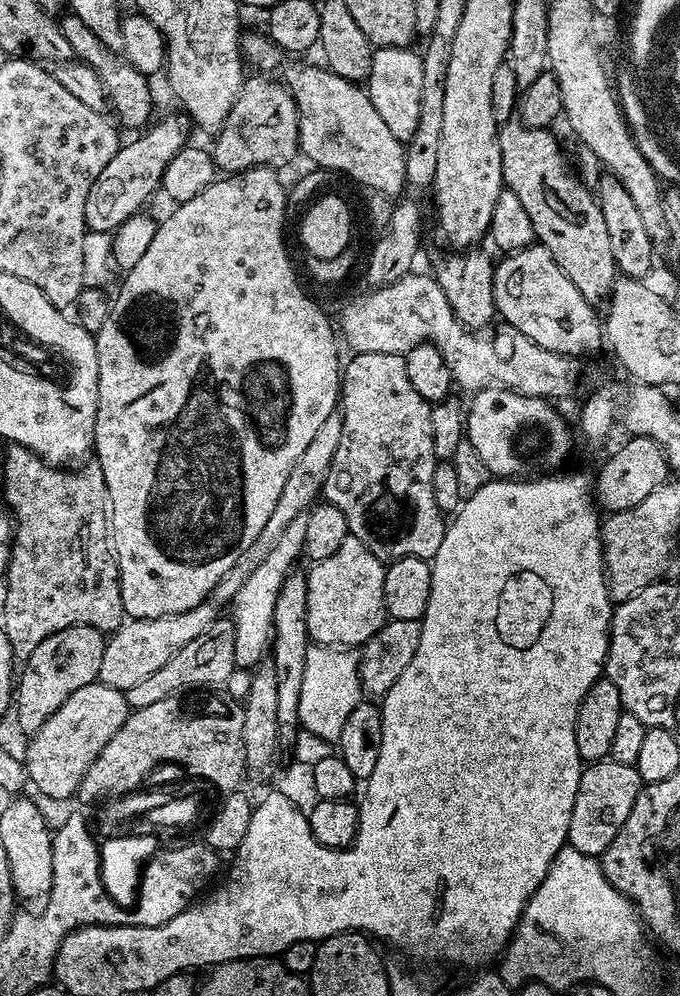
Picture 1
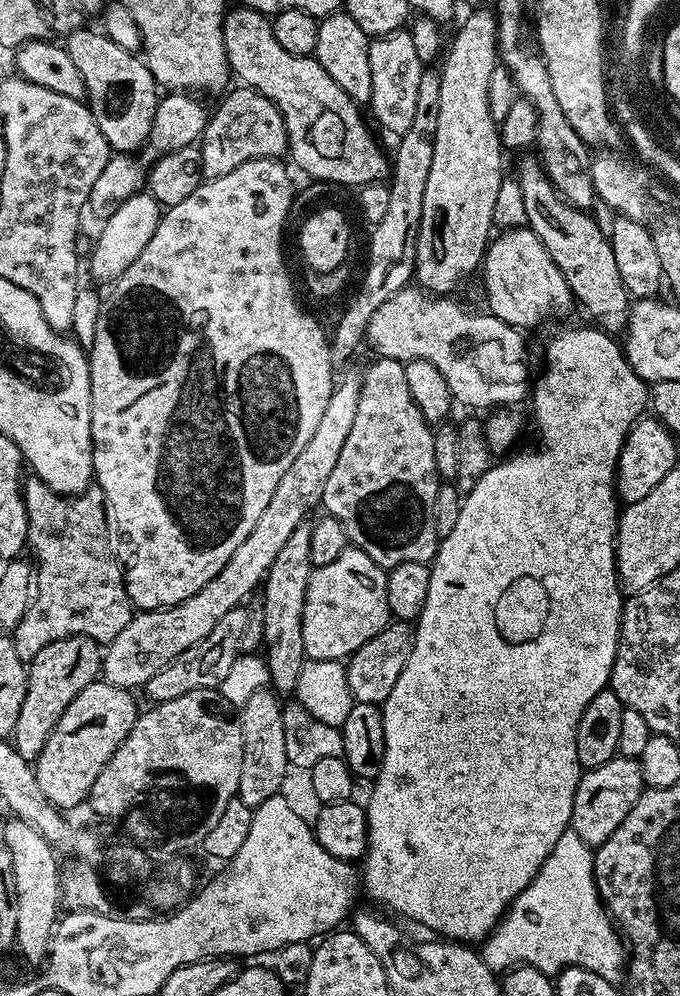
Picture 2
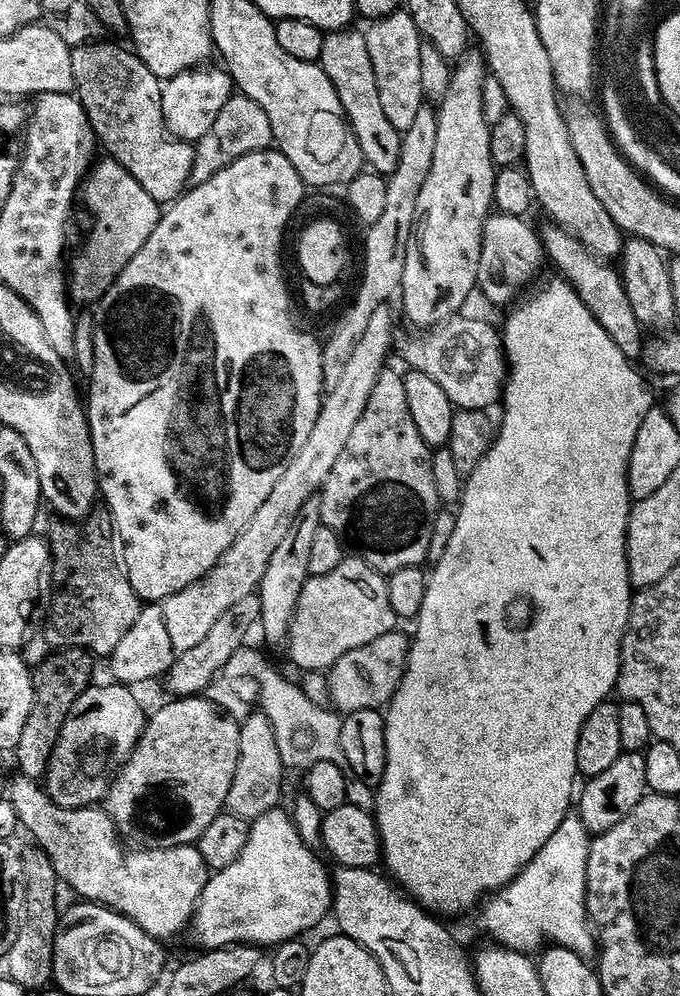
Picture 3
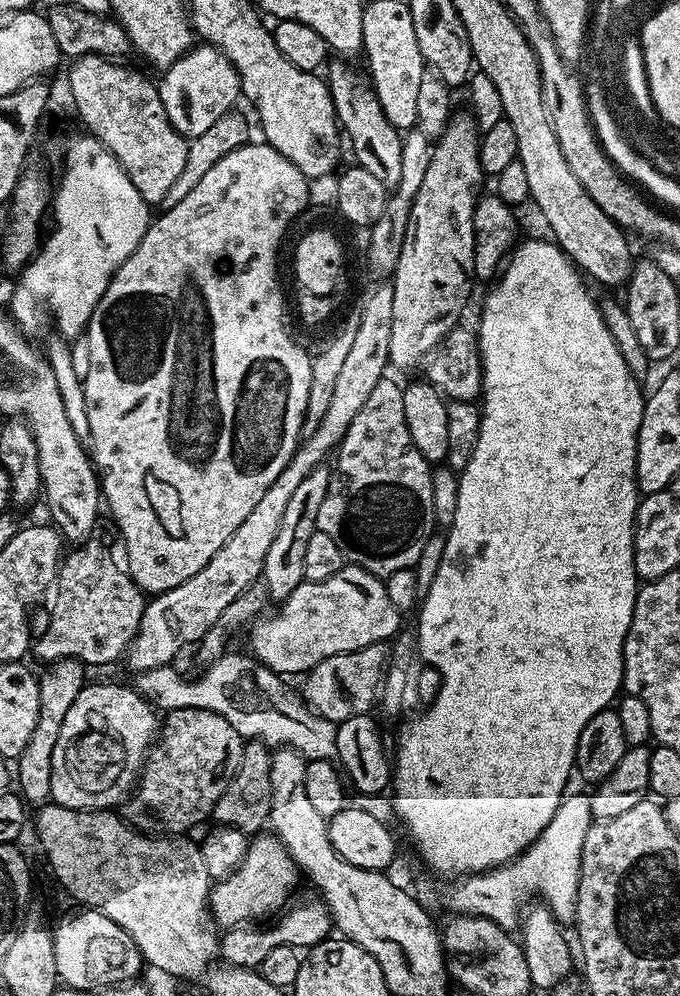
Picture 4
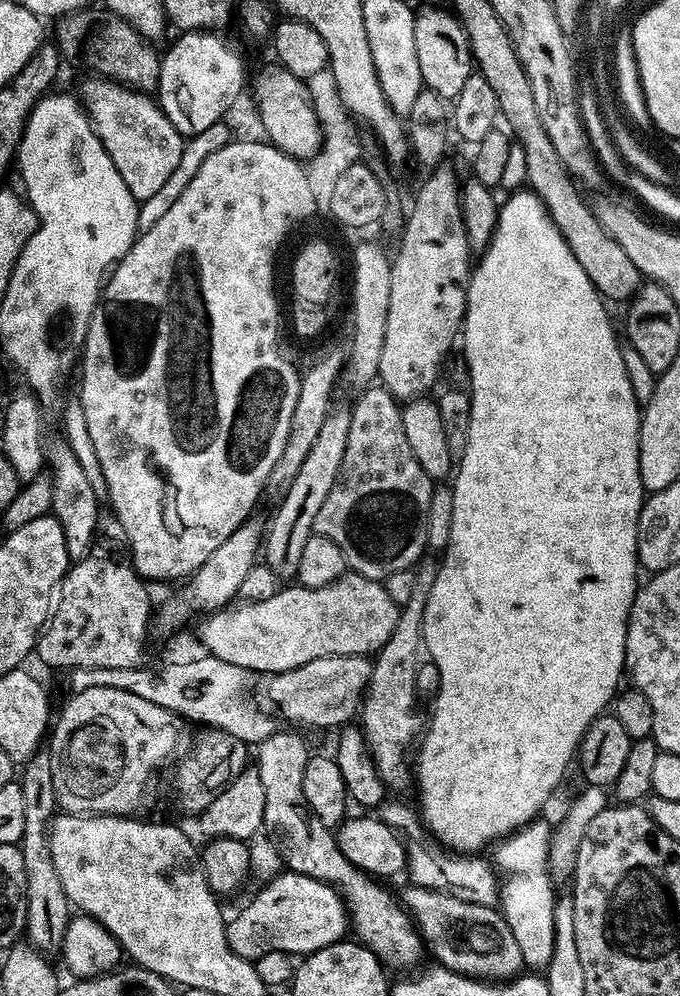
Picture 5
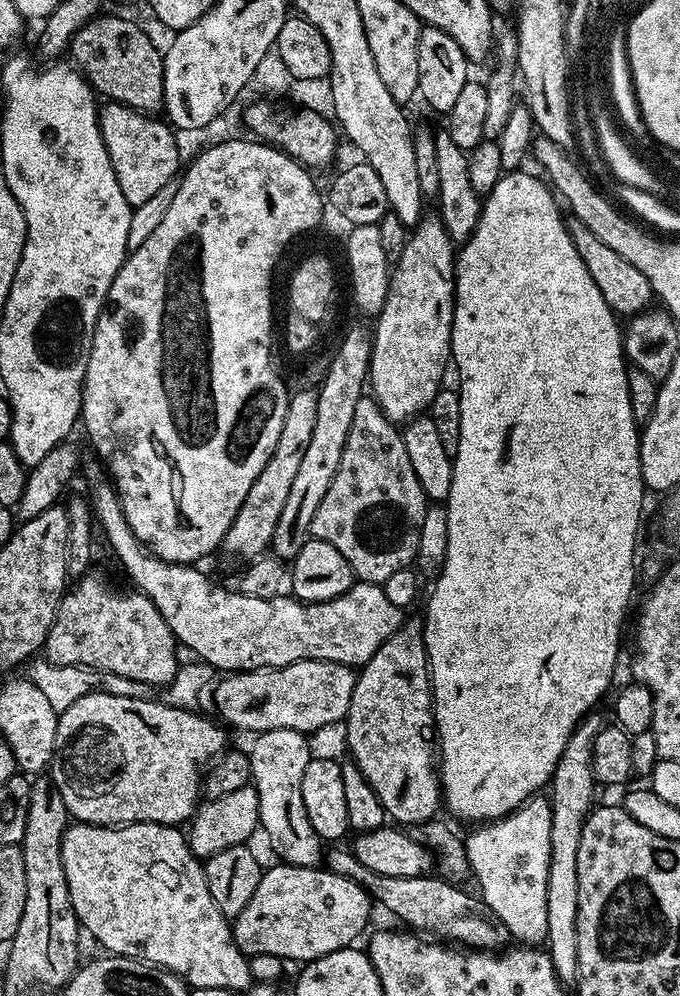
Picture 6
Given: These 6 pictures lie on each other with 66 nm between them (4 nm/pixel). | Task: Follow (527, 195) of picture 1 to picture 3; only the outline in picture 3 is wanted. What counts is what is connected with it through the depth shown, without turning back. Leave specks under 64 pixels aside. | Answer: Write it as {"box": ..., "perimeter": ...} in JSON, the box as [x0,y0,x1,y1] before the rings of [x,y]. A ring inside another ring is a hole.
{"box":[542,226,646,361],"perimeter":[[[548,226],[542,232],[542,243],[545,257],[561,272],[557,273],[575,290],[578,298],[582,298],[594,322],[598,322],[598,326],[602,326],[602,330],[610,334],[614,346],[618,346],[618,350],[622,350],[628,360],[639,361],[646,343],[646,332],[640,327],[638,318],[634,318],[634,309],[630,306],[630,298],[626,298],[619,271],[613,265],[612,268],[608,265],[611,263],[594,255],[585,244],[578,242],[578,238],[574,238],[562,227]]]}

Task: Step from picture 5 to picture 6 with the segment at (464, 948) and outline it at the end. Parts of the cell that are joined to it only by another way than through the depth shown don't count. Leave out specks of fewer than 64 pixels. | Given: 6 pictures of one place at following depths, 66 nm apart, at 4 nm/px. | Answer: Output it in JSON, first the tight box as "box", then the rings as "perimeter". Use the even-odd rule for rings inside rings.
{"box":[326,846,502,951],"perimeter":[[[340,846],[336,848],[332,853],[327,853],[326,864],[327,867],[334,874],[339,876],[349,876],[358,885],[369,893],[375,903],[380,903],[398,919],[402,920],[409,929],[416,931],[420,934],[427,934],[438,940],[445,940],[448,942],[456,943],[457,945],[479,951],[491,951],[497,949],[500,945],[500,936],[502,937],[501,929],[493,922],[488,922],[486,919],[480,916],[474,916],[472,914],[458,914],[456,903],[459,902],[460,892],[452,884],[451,881],[438,876],[438,878],[432,876],[433,874],[425,874],[423,876],[415,876],[414,878],[390,878],[389,875],[374,874],[372,870],[366,870],[366,866],[362,866],[362,862],[358,862],[356,857],[352,855],[351,851],[340,849]]]}

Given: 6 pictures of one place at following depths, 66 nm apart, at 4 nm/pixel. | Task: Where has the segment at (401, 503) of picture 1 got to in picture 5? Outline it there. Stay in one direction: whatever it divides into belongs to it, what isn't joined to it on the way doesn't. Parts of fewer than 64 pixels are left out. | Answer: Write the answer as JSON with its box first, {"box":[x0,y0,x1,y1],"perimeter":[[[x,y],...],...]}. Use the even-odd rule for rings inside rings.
{"box":[312,386,434,582],"perimeter":[[[369,386],[359,393],[356,404],[351,405],[352,417],[350,418],[350,438],[346,438],[346,454],[342,454],[342,466],[338,470],[338,478],[334,478],[334,486],[330,486],[330,494],[326,494],[326,502],[322,502],[322,510],[318,510],[318,518],[314,518],[312,527],[315,535],[322,538],[330,538],[338,550],[342,550],[345,565],[359,576],[365,576],[371,580],[383,582],[390,578],[390,574],[395,574],[398,570],[406,570],[420,563],[425,555],[428,543],[426,542],[426,514],[430,514],[430,498],[434,481],[428,477],[426,470],[418,466],[418,458],[414,458],[414,453],[410,451],[410,445],[406,443],[406,434],[402,430],[401,405],[395,396],[391,396],[383,386]]]}

